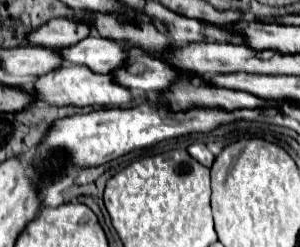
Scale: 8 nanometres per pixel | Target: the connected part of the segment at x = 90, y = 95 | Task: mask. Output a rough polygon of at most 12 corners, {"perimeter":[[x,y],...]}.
{"perimeter":[[79,65],[37,79],[33,99],[55,107],[127,105],[131,93]]}

